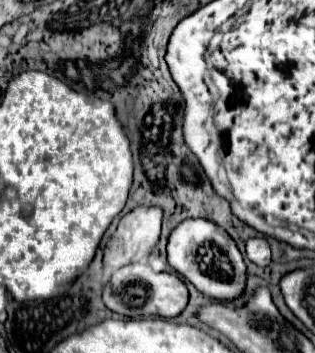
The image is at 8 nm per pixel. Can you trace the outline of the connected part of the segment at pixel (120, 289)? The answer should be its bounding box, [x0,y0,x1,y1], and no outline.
[102,265,188,317]

